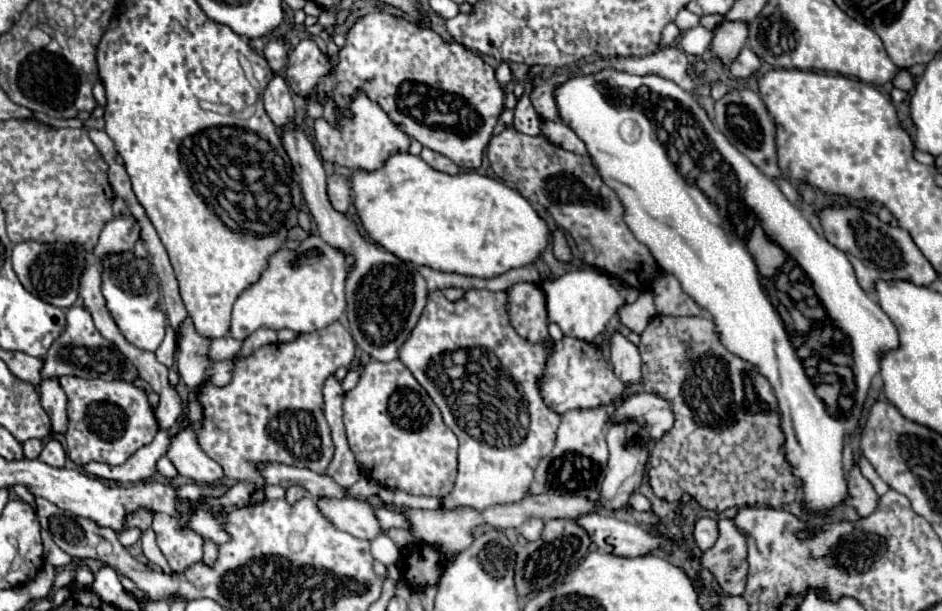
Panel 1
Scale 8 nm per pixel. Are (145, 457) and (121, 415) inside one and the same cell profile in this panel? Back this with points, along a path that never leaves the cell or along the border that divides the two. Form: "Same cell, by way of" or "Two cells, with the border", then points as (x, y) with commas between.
Two cells, with the border (83, 467), (88, 462), (93, 461), (113, 465), (123, 464), (134, 452), (153, 442), (159, 429)

